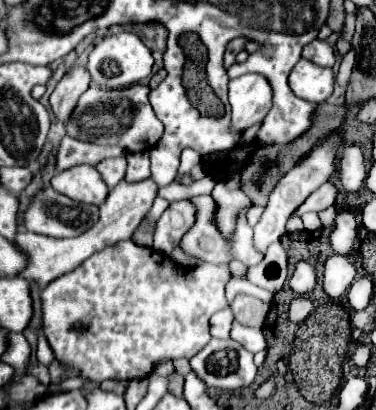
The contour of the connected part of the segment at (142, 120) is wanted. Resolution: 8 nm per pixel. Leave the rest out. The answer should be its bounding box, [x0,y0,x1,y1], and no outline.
[66,85,164,153]

